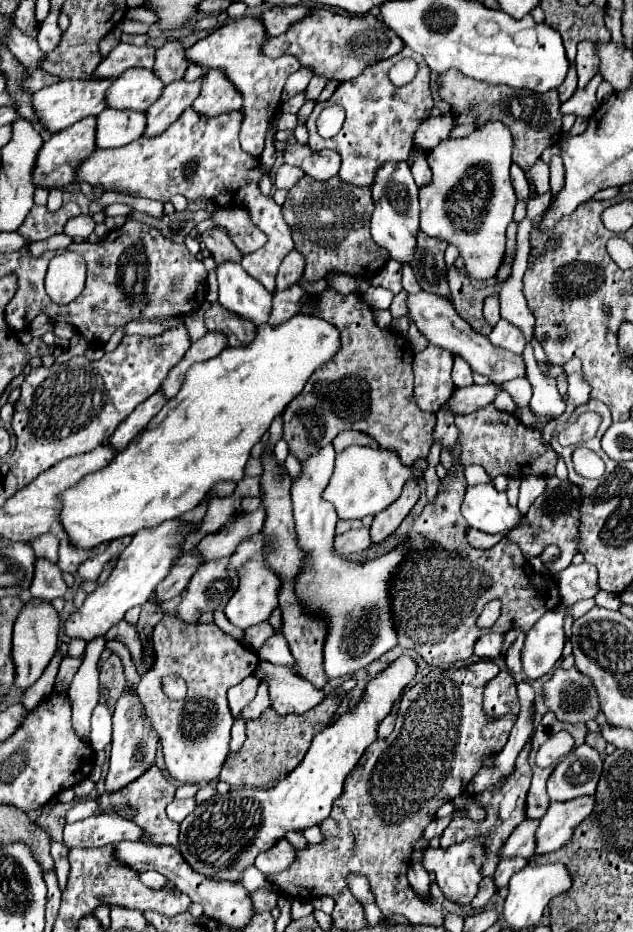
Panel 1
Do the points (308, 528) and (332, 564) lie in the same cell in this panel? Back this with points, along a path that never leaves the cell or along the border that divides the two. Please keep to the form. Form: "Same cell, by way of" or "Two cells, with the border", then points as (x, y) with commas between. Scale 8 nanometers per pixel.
Same cell, by way of (320, 546)

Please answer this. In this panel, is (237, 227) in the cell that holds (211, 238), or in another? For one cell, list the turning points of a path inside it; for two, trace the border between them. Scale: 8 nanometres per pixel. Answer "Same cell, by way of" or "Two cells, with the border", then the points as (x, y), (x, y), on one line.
Two cells, with the border (217, 226), (226, 229), (230, 239), (243, 255)

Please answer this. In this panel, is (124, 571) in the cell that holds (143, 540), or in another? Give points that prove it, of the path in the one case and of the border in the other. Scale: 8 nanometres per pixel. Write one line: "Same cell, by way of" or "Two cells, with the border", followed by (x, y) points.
Same cell, by way of (126, 577)

